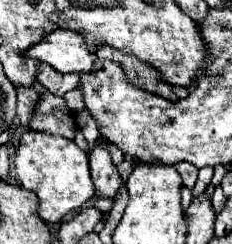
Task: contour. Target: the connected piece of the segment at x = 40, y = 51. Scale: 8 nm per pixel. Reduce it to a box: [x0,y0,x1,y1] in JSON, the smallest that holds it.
[27,30,97,72]

